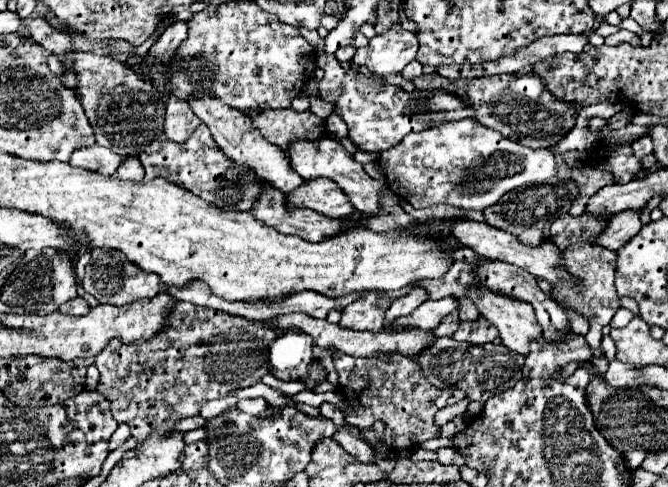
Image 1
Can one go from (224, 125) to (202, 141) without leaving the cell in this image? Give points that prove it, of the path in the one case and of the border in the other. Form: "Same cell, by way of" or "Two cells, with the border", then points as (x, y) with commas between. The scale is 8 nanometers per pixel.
Two cells, with the border (201, 123), (208, 125), (212, 138), (226, 153), (226, 156), (229, 156), (238, 164), (247, 164), (269, 187)

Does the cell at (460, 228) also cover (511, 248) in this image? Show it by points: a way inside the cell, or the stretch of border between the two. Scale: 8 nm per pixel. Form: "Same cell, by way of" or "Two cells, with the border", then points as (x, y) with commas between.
Same cell, by way of (488, 235)

